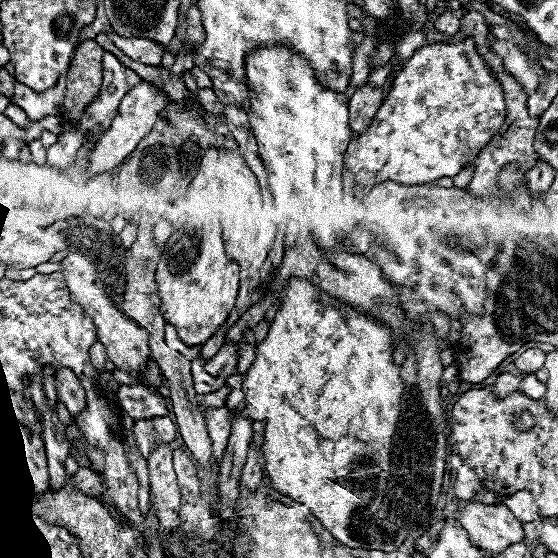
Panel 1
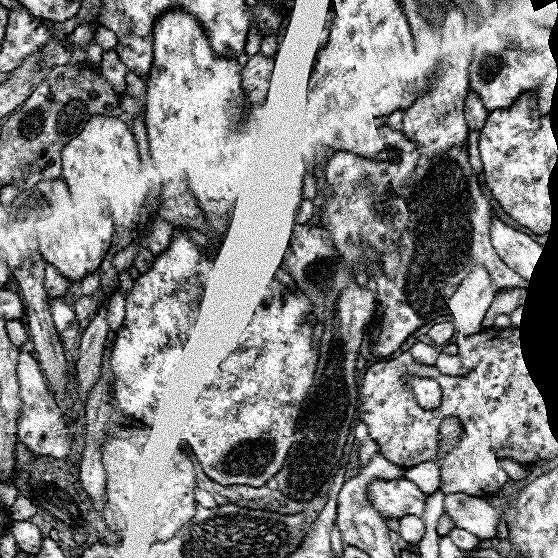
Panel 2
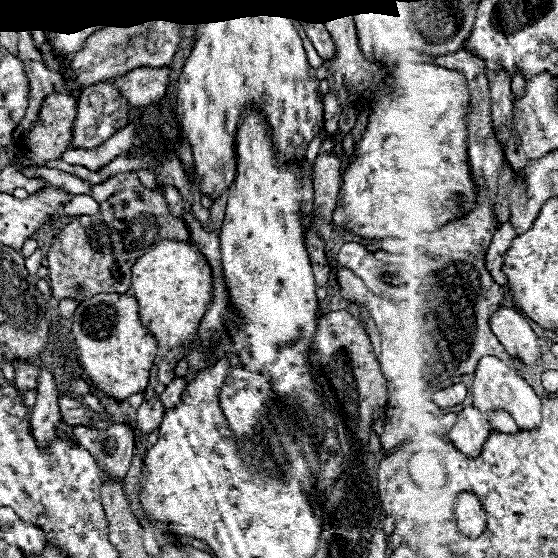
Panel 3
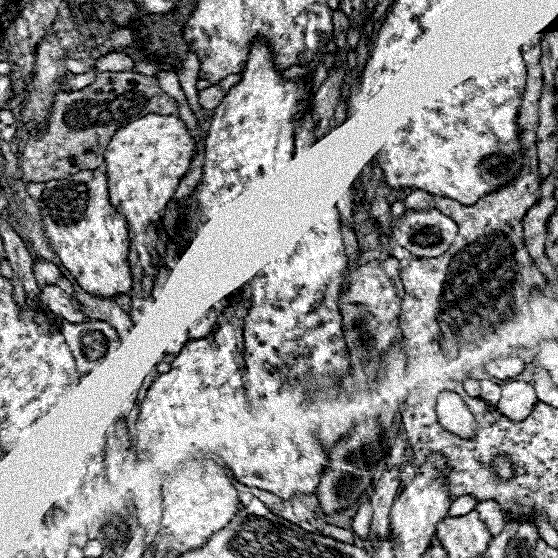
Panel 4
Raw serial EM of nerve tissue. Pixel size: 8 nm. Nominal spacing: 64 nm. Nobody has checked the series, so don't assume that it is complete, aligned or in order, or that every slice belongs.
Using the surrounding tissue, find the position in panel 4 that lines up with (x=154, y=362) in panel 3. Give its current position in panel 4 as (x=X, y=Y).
(x=131, y=246)

